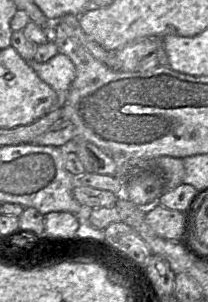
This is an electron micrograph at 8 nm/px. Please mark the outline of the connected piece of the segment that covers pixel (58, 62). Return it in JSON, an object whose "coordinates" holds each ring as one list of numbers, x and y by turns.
{"coordinates":[[58,52,54,57,44,63,33,59,27,61,37,75,57,93,57,105,63,106,71,83,75,77,75,65,65,54]]}

